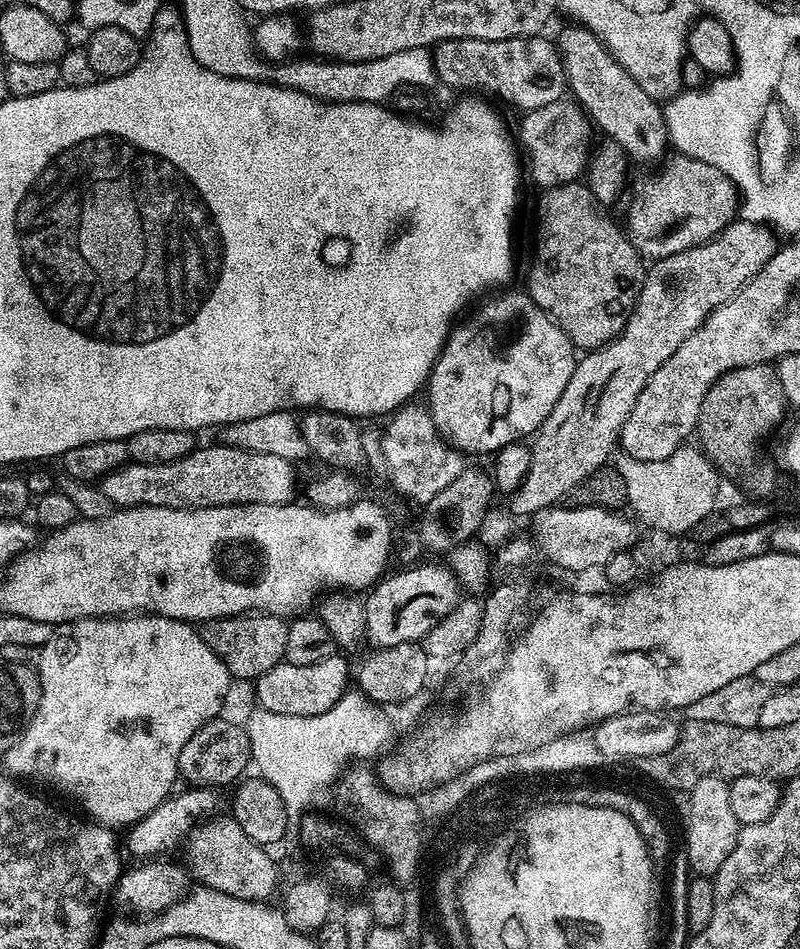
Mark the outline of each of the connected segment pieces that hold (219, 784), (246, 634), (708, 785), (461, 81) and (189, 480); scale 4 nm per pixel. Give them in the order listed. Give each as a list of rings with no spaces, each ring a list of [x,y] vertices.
[[[217,718],[206,722],[196,731],[194,738],[190,738],[186,746],[182,746],[178,766],[180,767],[179,779],[183,783],[185,780],[185,785],[221,790],[220,788],[226,787],[227,784],[235,785],[247,773],[244,771],[247,768],[249,770],[252,764],[250,738],[239,723],[236,725],[234,721],[224,719]]]
[[[245,614],[243,616],[223,616],[217,620],[207,621],[203,625],[202,635],[206,646],[214,650],[214,654],[226,666],[226,670],[237,681],[254,682],[266,670],[284,660],[286,650],[286,634],[289,621],[283,616],[267,614]]]
[[[707,776],[688,794],[690,804],[684,851],[687,854],[689,869],[701,877],[715,875],[737,842],[740,825],[734,817],[734,810],[730,807],[728,785],[721,776]]]
[[[541,34],[505,40],[444,40],[435,45],[432,58],[437,81],[448,88],[457,88],[460,94],[497,96],[502,103],[521,108],[524,114],[558,102],[565,99],[568,79],[559,47],[546,37]]]
[[[213,442],[209,448],[204,446],[197,447],[195,452],[186,454],[186,458],[178,458],[178,462],[162,462],[158,466],[146,466],[145,464],[127,463],[120,468],[115,468],[112,472],[107,472],[99,481],[98,487],[102,490],[102,494],[106,494],[106,498],[112,500],[113,505],[117,509],[121,508],[137,508],[138,506],[158,506],[159,508],[213,508],[214,506],[226,506],[227,504],[290,504],[297,499],[296,496],[296,468],[297,465],[293,461],[286,458],[278,458],[278,454],[258,454],[257,452],[247,452],[241,448],[232,448],[229,444],[221,444]]]

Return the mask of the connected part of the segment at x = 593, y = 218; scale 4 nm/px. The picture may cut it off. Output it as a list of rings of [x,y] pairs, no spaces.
[[[575,182],[568,184],[554,185],[552,188],[545,188],[539,193],[540,201],[536,204],[536,224],[540,227],[540,233],[536,236],[536,253],[532,256],[532,261],[528,264],[528,288],[527,295],[532,297],[532,301],[545,312],[554,323],[563,330],[570,338],[570,342],[577,349],[591,350],[601,348],[603,344],[608,344],[626,326],[628,315],[632,313],[632,308],[636,305],[636,299],[640,293],[640,287],[644,284],[644,274],[646,271],[645,261],[640,252],[632,244],[631,239],[626,235],[625,229],[620,228],[607,216],[605,209],[601,207],[587,183]]]

